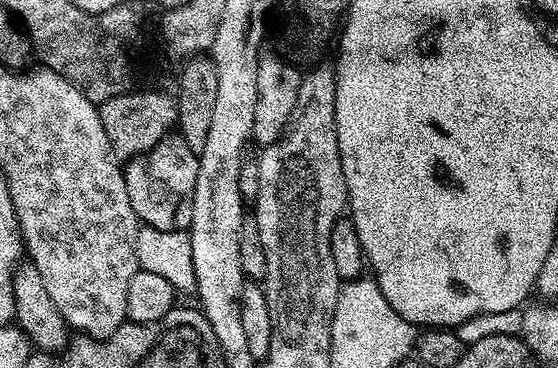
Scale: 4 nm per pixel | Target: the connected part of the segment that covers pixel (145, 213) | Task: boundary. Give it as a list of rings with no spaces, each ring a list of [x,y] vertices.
[[[181,137],[161,139],[151,151],[136,155],[125,164],[128,201],[145,226],[161,231],[186,231],[192,221],[198,152]]]

